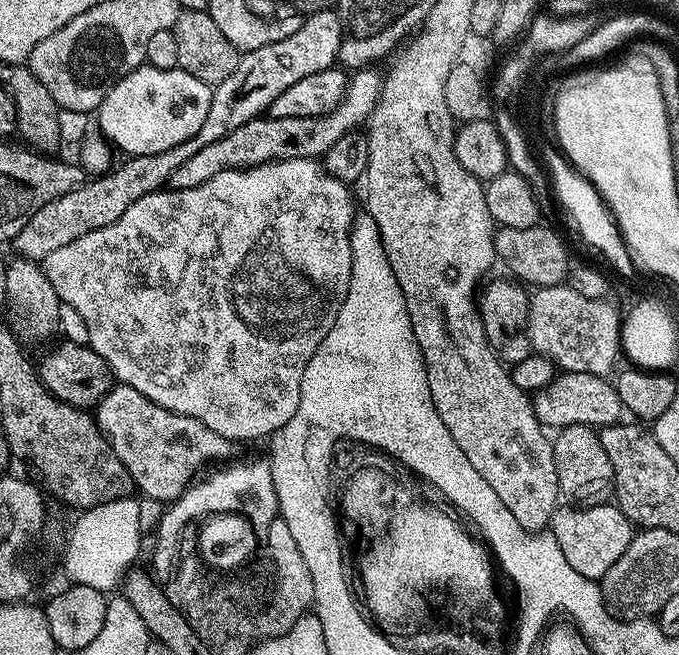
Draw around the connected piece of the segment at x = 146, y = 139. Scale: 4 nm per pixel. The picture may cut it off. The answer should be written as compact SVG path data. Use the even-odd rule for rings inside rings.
M147 62L126 74L102 98L99 108L94 113L94 120L100 123L99 133L112 145L117 153L124 152L125 157L157 154L178 146L190 139L202 127L209 113L213 85L194 78L194 74L186 74L181 68L155 68Z

